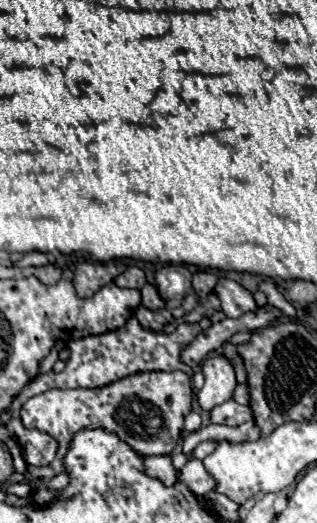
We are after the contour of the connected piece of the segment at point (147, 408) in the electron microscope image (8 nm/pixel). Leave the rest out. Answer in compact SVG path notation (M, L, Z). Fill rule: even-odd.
M184 371L134 373L132 377L124 377L120 381L114 381L112 385L106 385L104 389L48 389L46 393L30 397L22 405L20 417L22 417L24 427L38 429L38 431L44 431L44 433L52 435L58 441L58 453L56 453L54 461L44 465L44 467L28 465L28 473L34 479L50 479L50 477L62 473L64 471L62 457L68 449L68 441L72 439L72 433L76 433L78 429L84 429L84 427L94 429L96 425L100 425L102 429L112 429L114 433L120 433L120 437L124 437L124 441L128 441L128 445L132 445L132 449L136 449L138 453L144 453L144 455L170 453L182 437L184 417L190 413L190 409L192 409L192 385L190 385L190 375L186 375Z

